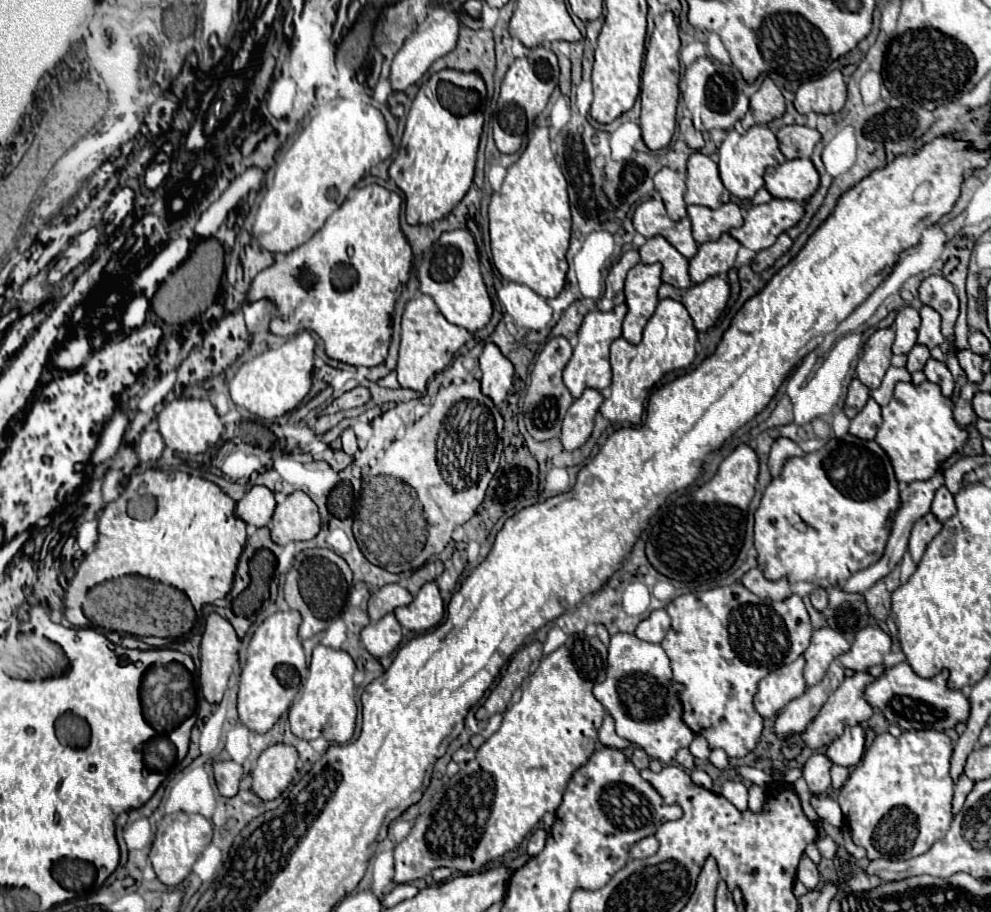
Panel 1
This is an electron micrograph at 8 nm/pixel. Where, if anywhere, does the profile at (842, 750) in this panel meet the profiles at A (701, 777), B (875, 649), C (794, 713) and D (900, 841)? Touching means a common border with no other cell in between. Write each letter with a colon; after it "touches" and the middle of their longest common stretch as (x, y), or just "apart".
A: apart
B: apart
C: apart
D: touches (859, 761)

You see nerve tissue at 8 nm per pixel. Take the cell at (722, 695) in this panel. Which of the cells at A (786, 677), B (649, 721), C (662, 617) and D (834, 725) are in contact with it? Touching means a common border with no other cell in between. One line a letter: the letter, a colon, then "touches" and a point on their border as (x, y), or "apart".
A: touches (764, 677)
B: touches (677, 691)
C: touches (669, 624)
D: apart

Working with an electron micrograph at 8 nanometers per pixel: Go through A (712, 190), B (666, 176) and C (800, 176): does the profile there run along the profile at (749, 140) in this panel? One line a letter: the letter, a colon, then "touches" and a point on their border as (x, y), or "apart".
A: touches (722, 180)
B: apart
C: touches (770, 166)

